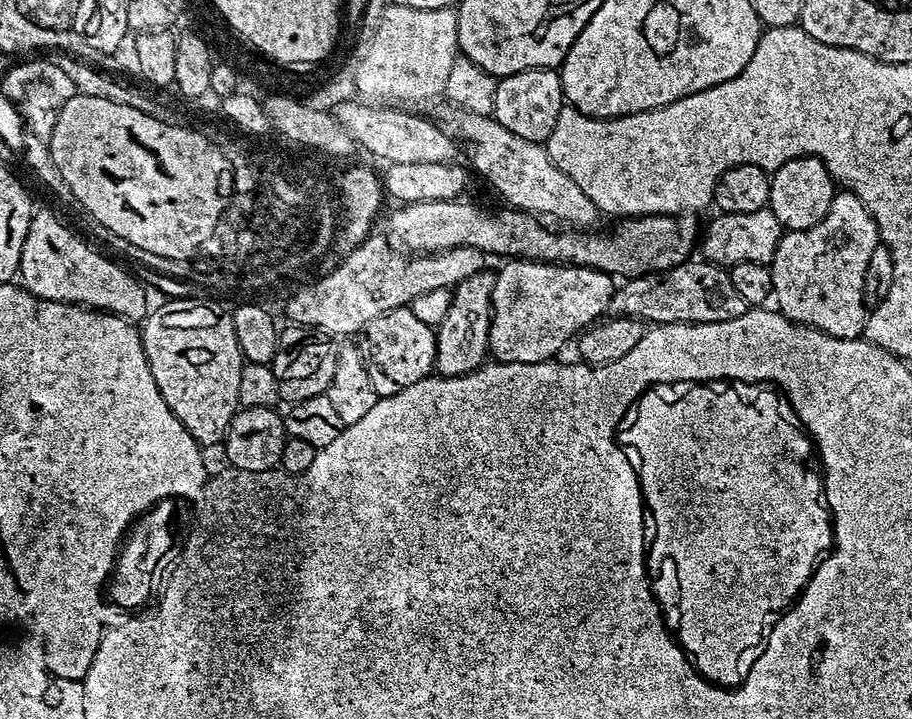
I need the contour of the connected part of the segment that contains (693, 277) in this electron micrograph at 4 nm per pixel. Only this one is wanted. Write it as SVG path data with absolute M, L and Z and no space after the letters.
M689 258L680 265L662 269L660 272L648 272L632 279L625 279L610 298L607 311L613 317L632 317L643 322L657 324L709 324L710 322L730 322L746 310L741 294L734 290L729 269L712 264L703 258Z

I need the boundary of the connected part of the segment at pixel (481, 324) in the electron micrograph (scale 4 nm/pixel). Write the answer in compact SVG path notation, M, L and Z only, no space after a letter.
M483 270L473 277L466 278L452 288L452 301L446 318L442 319L436 334L435 371L441 376L470 374L479 369L483 360L489 359L488 339L492 316L491 295L494 293L495 275Z

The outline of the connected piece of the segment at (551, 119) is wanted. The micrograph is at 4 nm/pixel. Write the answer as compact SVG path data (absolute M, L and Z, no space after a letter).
M531 68L505 76L497 83L492 112L496 121L511 133L544 144L550 138L550 130L554 130L554 122L558 122L558 114L565 106L564 87L560 84L559 71Z

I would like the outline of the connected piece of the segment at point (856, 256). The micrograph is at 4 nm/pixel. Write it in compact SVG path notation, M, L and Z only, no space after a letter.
M847 190L837 191L822 222L814 222L810 230L785 231L778 242L770 265L775 307L788 320L817 328L828 336L861 339L869 313L864 306L866 265L879 243L880 232L862 198Z

